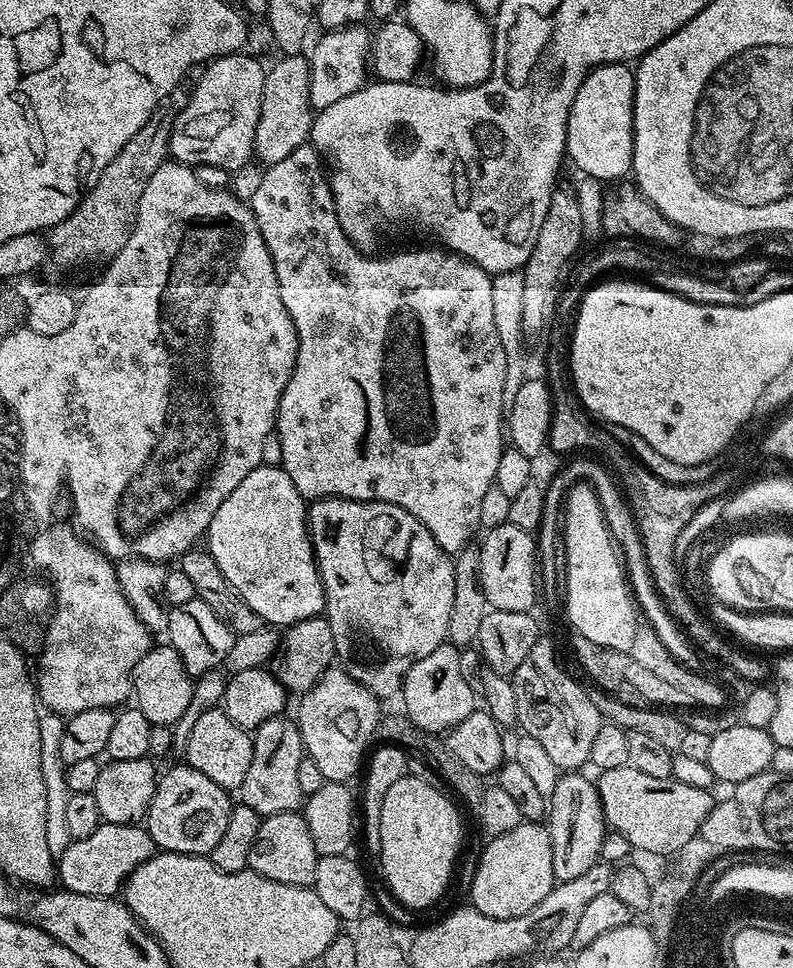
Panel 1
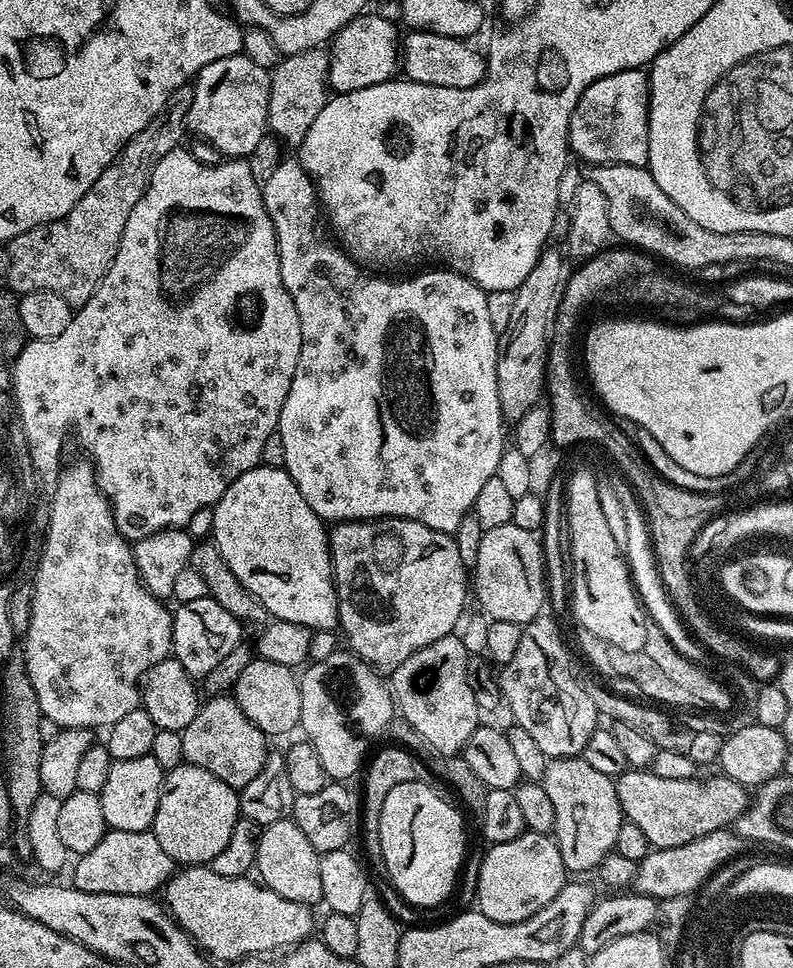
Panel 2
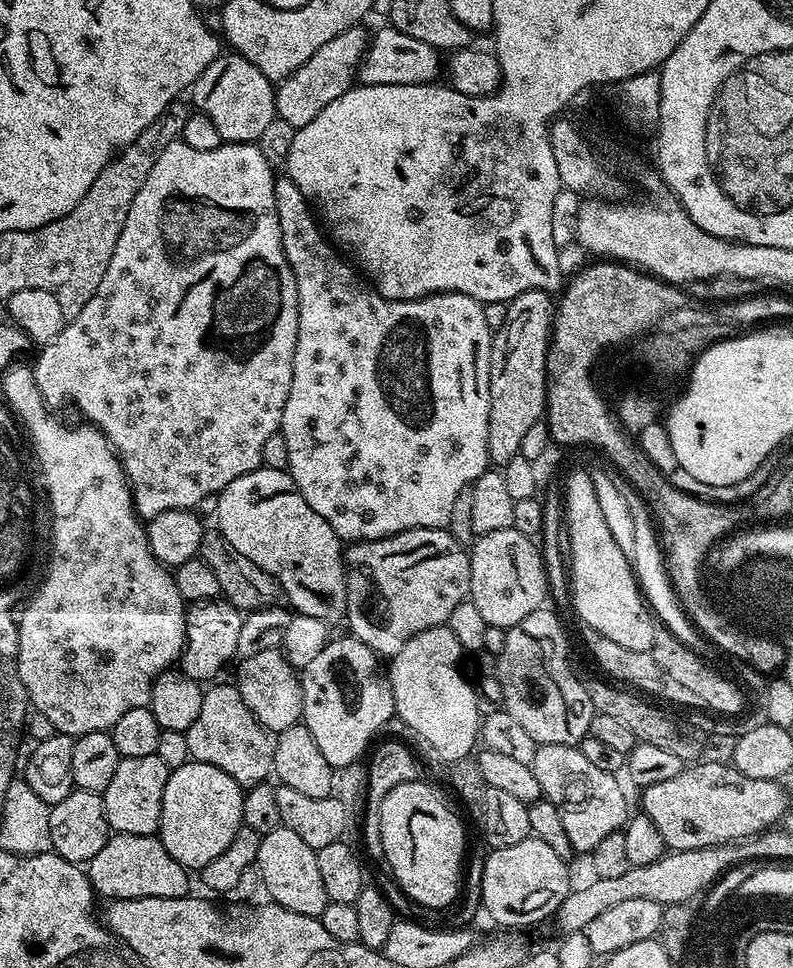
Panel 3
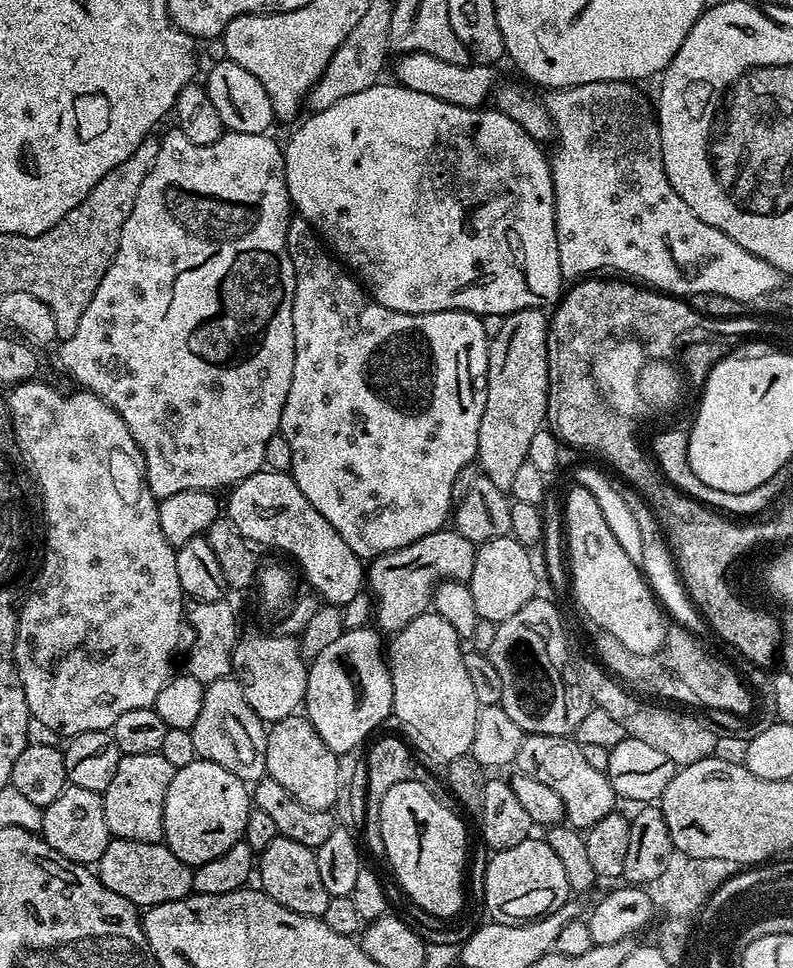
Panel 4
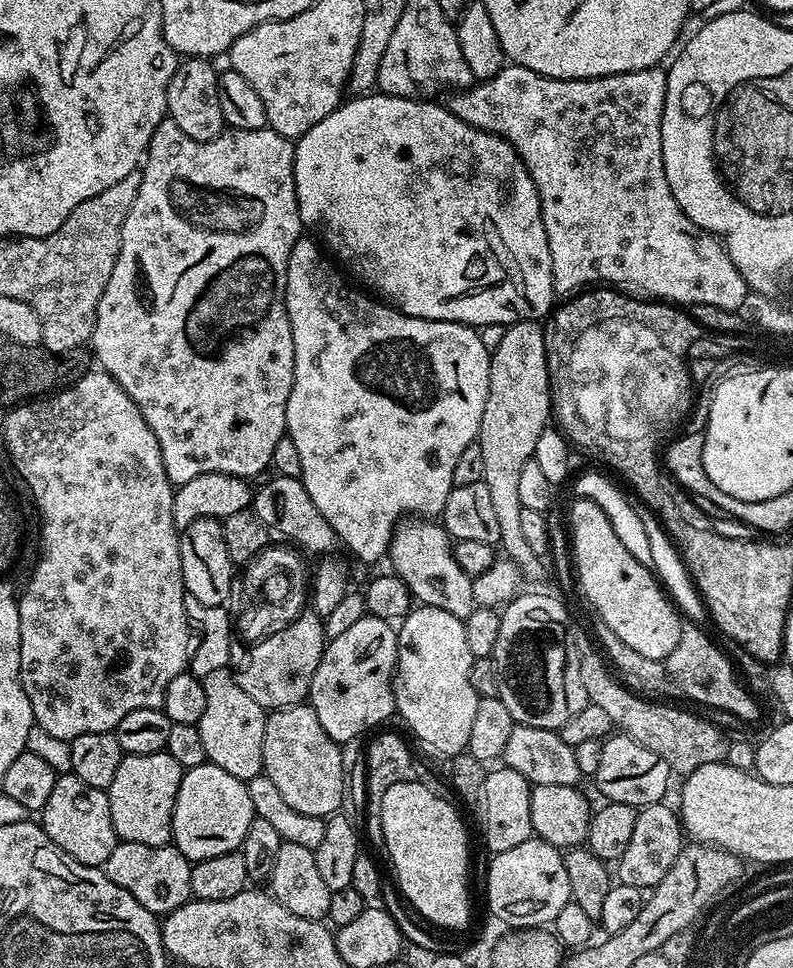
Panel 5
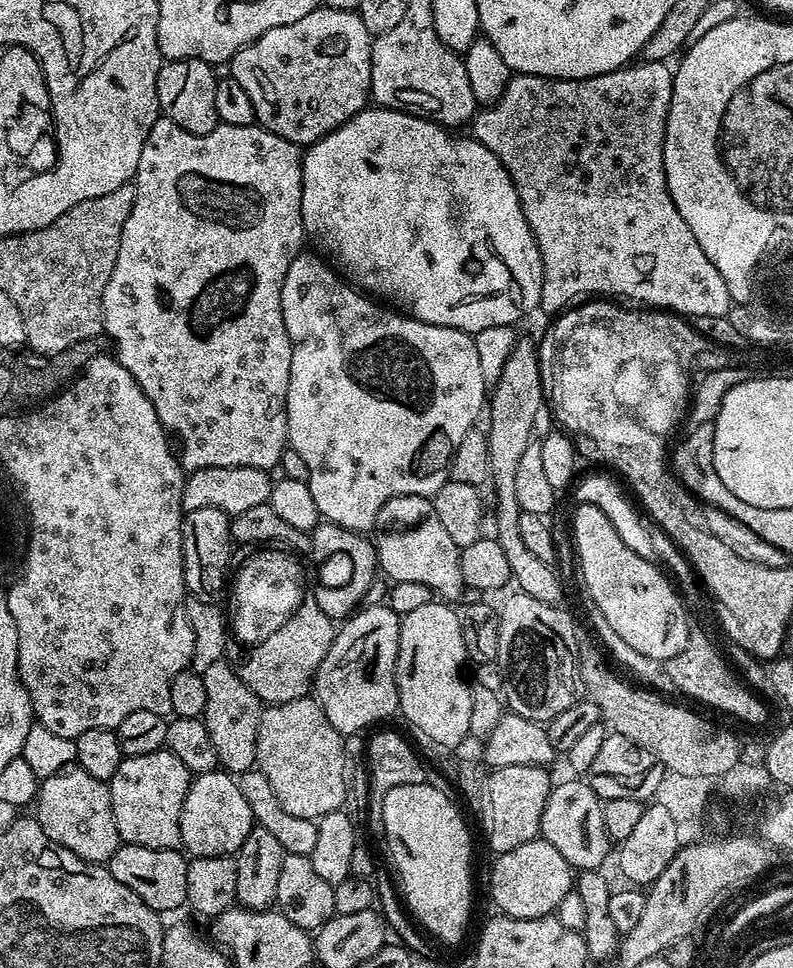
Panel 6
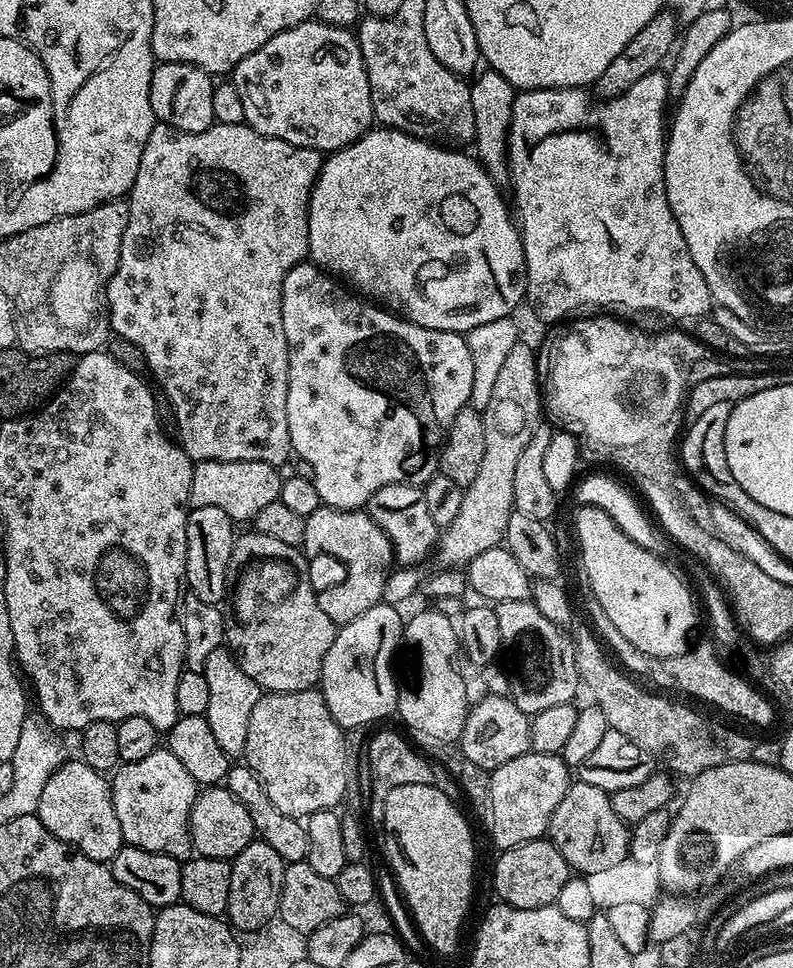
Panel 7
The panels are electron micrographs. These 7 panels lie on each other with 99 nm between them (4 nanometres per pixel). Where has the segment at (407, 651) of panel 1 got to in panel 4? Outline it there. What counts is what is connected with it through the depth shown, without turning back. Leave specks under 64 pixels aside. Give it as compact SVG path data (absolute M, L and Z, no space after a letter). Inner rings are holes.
M441 530L418 538L410 546L376 557L366 568L366 584L374 601L375 627L381 633L395 634L402 625L429 611L433 592L441 581L468 582L474 571L476 550L477 545L462 538L462 534Z

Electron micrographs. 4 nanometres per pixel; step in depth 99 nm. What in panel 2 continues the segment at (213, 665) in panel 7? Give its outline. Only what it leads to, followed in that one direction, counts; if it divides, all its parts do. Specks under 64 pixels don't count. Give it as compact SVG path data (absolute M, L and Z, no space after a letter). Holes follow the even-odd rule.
M228 694L208 696L201 703L198 714L194 714L194 722L186 726L182 733L182 754L185 761L202 770L210 770L214 778L222 778L226 786L241 789L246 782L251 782L258 775L258 770L266 762L270 751L269 737L265 736L246 714L242 714L242 706Z

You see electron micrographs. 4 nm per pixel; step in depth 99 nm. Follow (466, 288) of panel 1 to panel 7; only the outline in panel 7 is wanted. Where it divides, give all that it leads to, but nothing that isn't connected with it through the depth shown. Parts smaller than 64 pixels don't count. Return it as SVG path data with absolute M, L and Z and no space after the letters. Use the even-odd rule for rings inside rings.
M311 262L294 266L294 270L290 270L290 274L286 274L282 282L282 330L286 330L288 343L286 422L290 426L292 451L299 459L310 462L311 468L314 469L311 481L318 490L321 505L360 510L382 486L390 486L391 483L423 486L437 475L440 450L448 434L448 427L454 422L458 410L469 407L470 390L474 390L474 361L470 359L467 339L461 333L430 330L426 326L412 324L391 311L353 294L343 283L337 282L323 268L318 268Z

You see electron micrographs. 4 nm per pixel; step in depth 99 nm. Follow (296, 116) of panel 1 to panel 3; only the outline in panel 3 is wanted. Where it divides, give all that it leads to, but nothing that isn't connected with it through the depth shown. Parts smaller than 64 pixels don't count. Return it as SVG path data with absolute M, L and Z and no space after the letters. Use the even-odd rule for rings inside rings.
M357 26L338 34L338 38L330 38L319 50L314 50L310 58L294 72L279 81L276 88L276 115L295 130L306 126L306 122L314 122L334 98L342 98L357 83L360 64L364 61L364 53L368 50L369 29Z

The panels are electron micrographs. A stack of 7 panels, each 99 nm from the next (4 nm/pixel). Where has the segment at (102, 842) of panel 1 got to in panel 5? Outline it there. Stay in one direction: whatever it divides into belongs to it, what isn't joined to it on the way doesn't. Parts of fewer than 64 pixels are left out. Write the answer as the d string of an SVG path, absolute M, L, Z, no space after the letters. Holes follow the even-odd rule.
M120 842L102 867L110 882L122 886L122 890L130 890L146 910L167 914L193 899L190 886L192 865L193 861L187 860L175 846L159 848L142 846L138 842Z

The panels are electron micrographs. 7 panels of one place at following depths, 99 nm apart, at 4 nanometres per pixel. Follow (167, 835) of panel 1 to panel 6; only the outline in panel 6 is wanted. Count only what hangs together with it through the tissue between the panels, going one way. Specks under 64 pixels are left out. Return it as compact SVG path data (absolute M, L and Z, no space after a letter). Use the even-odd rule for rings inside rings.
M223 770L202 772L188 788L186 802L182 802L182 848L189 857L232 856L246 842L254 826L250 805L242 798L242 790L235 775Z

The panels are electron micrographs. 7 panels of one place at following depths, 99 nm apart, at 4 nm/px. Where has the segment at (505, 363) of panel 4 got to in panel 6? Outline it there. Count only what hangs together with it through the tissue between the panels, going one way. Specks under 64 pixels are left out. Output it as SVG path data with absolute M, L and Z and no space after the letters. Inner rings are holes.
M524 338L517 339L514 350L510 350L510 358L506 358L506 366L502 366L502 374L491 389L490 403L486 408L489 428L486 428L488 449L490 450L490 488L496 491L496 532L494 538L498 546L506 553L506 562L510 562L510 574L515 587L521 592L530 594L530 598L538 598L538 602L559 605L564 596L564 588L560 585L561 573L553 565L540 561L522 542L522 532L518 530L518 518L521 510L518 498L514 494L514 477L518 471L518 461L522 458L526 446L534 439L532 427L536 424L536 415L540 412L540 403L545 403L544 387L540 381L540 358L538 348Z

